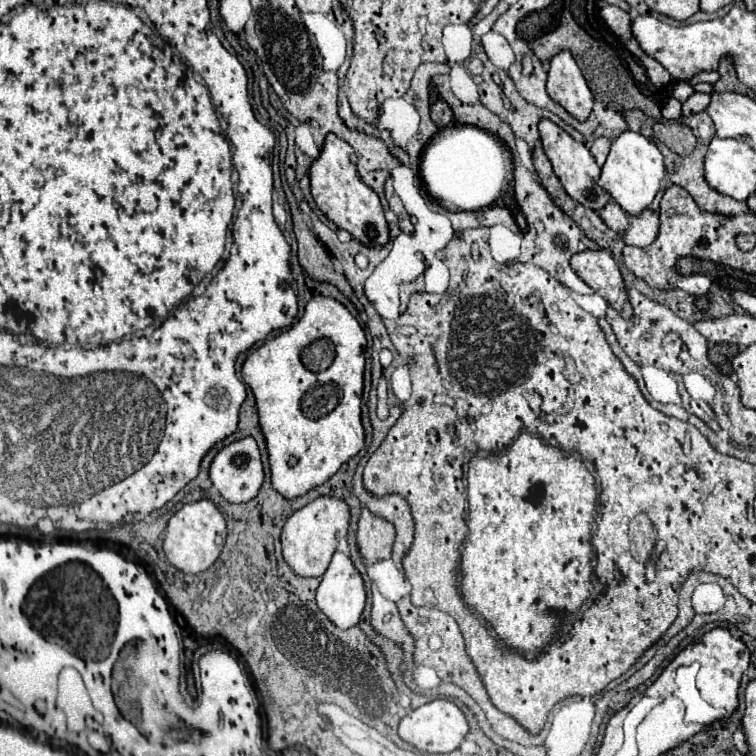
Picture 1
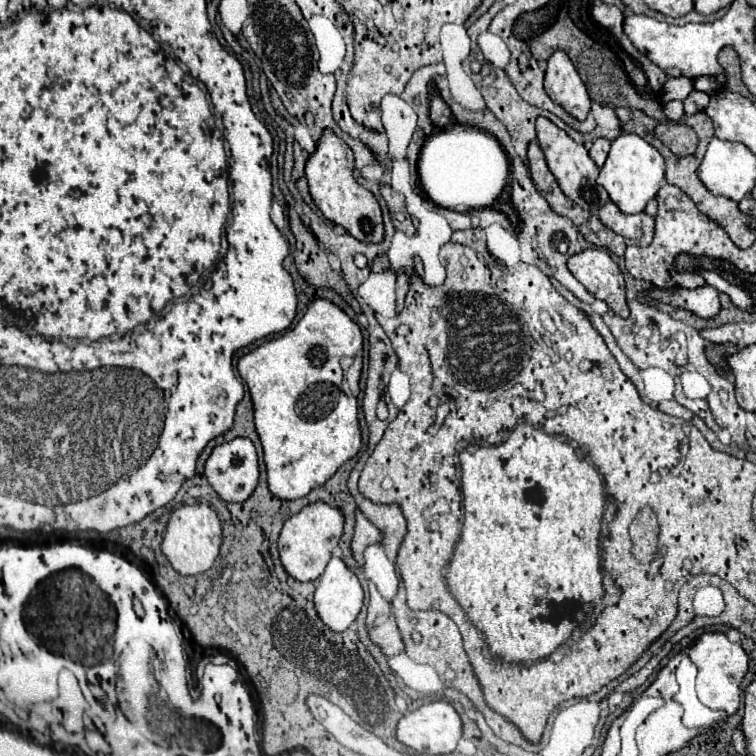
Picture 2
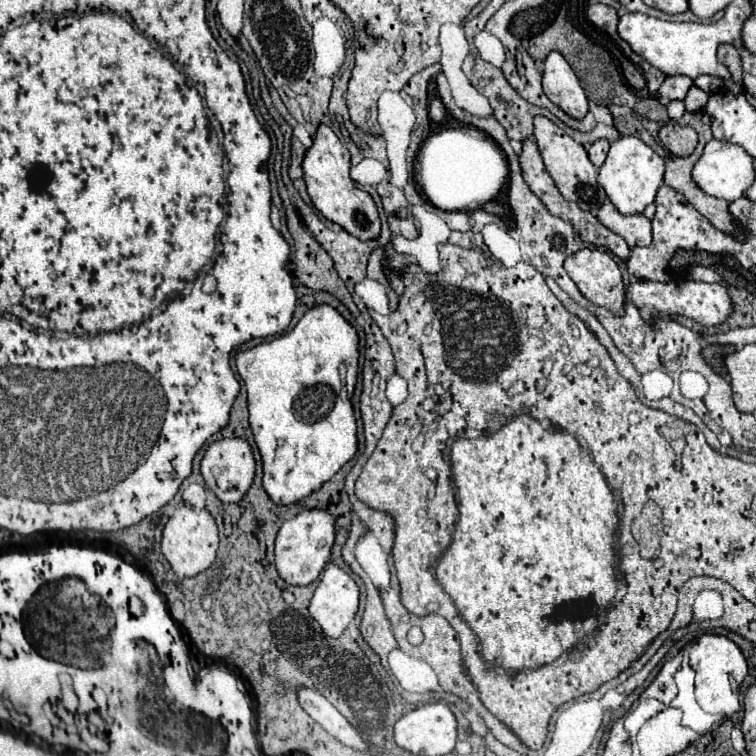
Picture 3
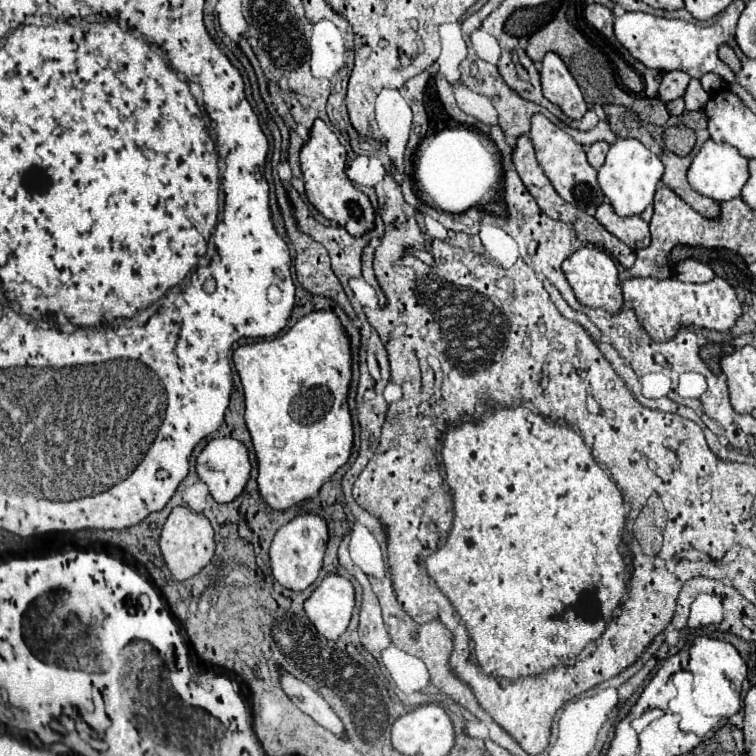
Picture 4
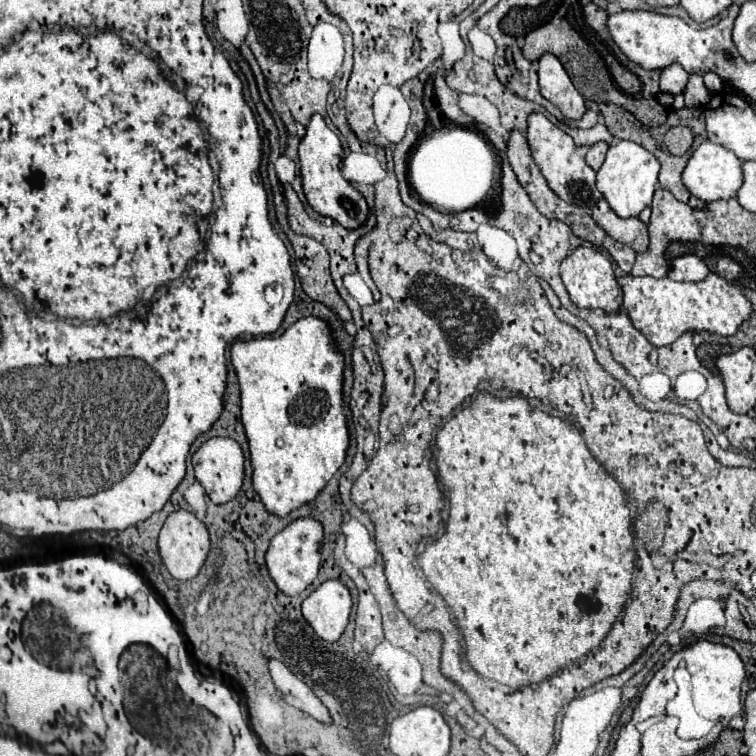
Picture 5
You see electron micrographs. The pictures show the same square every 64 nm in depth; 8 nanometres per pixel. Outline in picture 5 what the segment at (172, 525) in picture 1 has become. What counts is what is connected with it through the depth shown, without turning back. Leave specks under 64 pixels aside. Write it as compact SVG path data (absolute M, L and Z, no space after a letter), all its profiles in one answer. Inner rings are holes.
M174 510L162 530L160 530L160 538L158 538L158 550L162 556L164 566L168 568L168 572L176 578L176 580L190 580L198 574L198 570L202 568L202 564L206 562L208 554L210 554L210 532L206 528L206 524L196 518L194 512L188 510Z

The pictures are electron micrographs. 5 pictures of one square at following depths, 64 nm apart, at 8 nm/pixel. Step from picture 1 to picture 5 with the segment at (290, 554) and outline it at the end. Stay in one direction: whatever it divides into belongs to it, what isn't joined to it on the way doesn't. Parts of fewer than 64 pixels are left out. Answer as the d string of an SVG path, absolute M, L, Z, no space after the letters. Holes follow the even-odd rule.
M298 518L272 538L270 548L266 552L266 566L272 580L284 594L296 596L314 582L320 568L322 540L324 540L324 528L314 518Z

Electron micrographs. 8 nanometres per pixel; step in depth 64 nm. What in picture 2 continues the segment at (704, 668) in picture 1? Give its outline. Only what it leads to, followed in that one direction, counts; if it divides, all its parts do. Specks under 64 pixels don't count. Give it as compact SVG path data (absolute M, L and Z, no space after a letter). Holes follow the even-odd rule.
M706 632L688 650L688 658L698 666L698 700L708 702L708 708L726 710L728 714L734 714L741 704L740 682L748 670L748 654L744 652L744 648L738 642L730 642L724 632Z

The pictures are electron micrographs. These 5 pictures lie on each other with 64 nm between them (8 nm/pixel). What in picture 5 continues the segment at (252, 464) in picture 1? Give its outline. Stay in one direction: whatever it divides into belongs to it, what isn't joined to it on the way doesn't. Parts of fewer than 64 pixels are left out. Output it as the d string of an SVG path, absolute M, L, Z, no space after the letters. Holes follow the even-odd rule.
M210 438L192 456L194 474L196 474L198 482L206 488L206 492L214 504L224 504L240 492L242 482L244 482L244 462L246 462L244 452L242 452L240 444L232 438Z

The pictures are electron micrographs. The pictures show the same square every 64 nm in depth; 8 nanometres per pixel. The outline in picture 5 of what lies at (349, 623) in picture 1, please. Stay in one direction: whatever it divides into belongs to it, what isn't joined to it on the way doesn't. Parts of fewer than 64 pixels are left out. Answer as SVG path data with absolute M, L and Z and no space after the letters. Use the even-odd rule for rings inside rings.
M340 580L322 582L304 602L302 614L326 642L336 642L350 618L352 594Z

